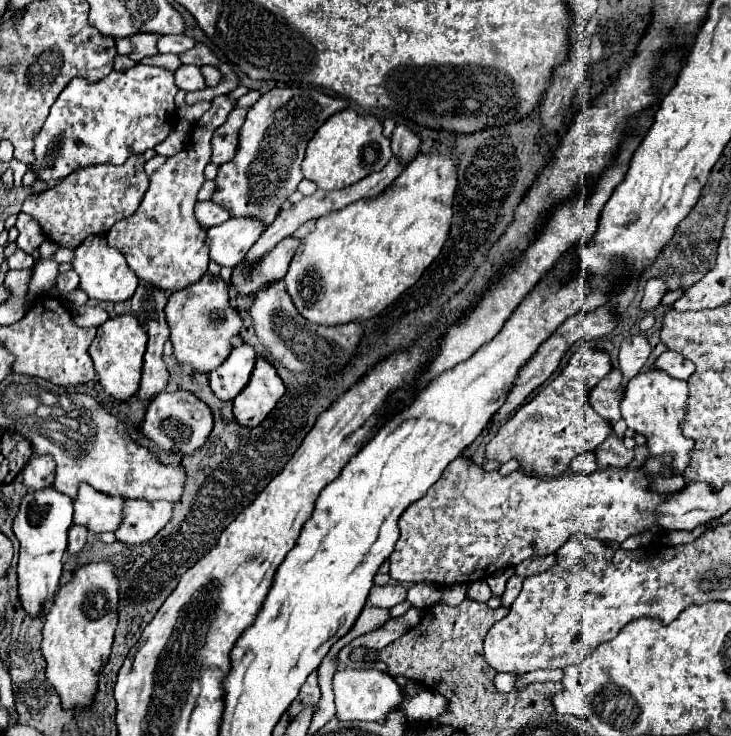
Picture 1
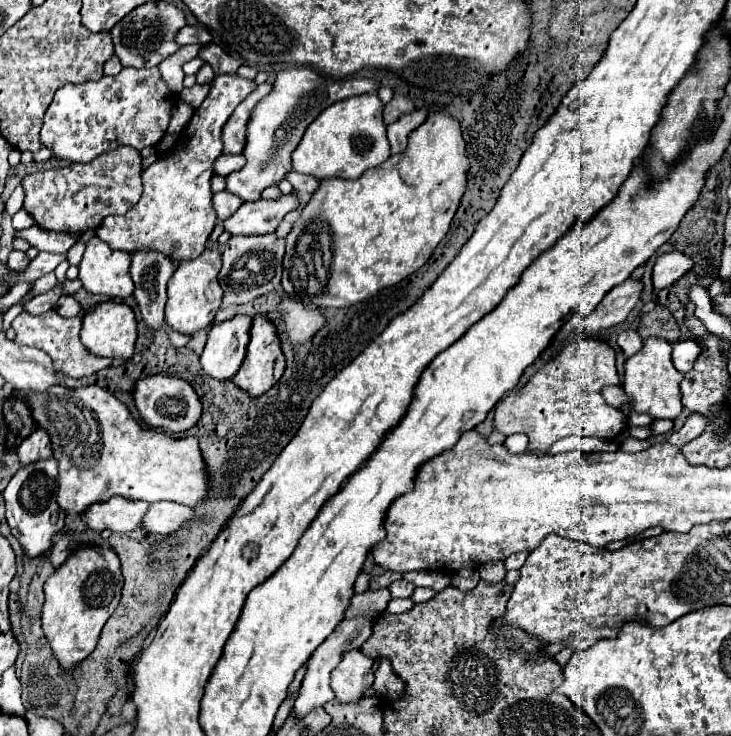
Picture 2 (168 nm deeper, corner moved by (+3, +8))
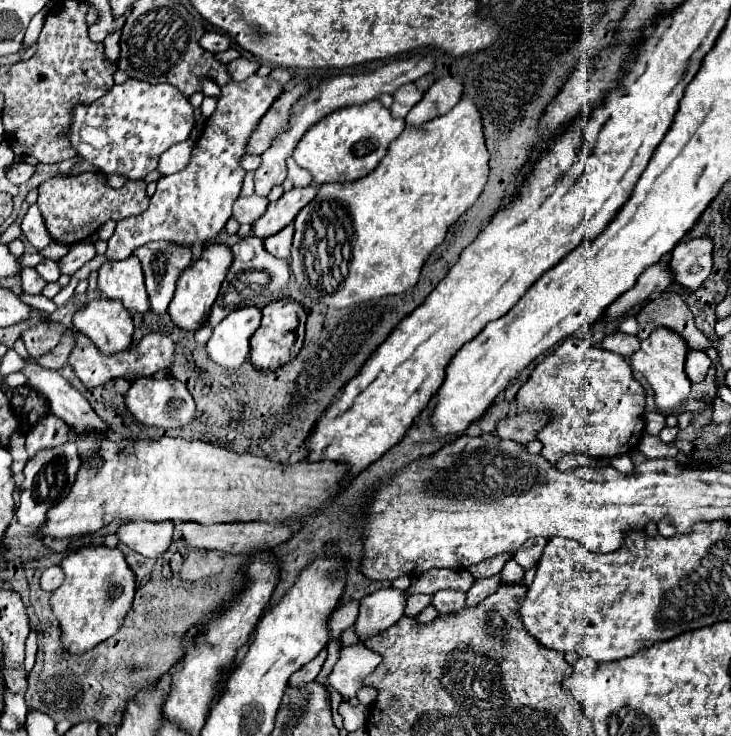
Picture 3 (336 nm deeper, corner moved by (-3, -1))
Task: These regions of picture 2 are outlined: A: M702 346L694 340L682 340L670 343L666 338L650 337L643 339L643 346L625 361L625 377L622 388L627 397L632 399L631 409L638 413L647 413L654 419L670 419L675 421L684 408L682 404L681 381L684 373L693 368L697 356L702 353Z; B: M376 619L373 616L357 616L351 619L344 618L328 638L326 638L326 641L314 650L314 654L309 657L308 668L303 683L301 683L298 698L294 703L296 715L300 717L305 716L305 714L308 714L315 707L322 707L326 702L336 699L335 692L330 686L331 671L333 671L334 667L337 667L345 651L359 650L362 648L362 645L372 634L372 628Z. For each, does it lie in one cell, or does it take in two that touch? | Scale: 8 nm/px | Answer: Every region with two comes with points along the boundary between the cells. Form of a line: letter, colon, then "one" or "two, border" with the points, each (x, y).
A: two, border (672, 343), (672, 363), (678, 371), (683, 373)
B: one

